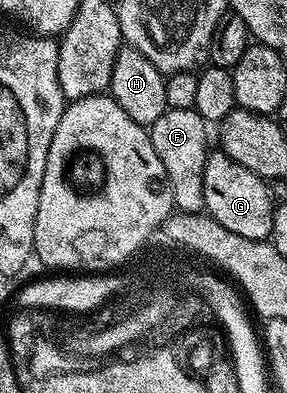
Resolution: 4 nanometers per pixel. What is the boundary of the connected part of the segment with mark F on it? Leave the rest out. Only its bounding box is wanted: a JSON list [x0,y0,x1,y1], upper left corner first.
[148,108,210,212]

